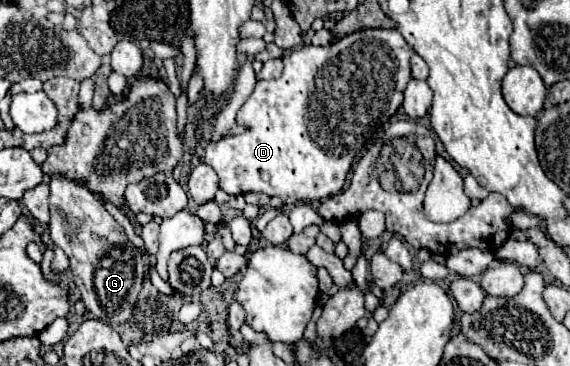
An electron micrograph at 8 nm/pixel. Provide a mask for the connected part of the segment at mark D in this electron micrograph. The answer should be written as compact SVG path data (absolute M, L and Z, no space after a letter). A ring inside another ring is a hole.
M367 29L367 31L357 31L351 33L339 41L333 41L331 45L325 47L315 47L315 45L303 45L303 47L295 47L293 51L283 55L283 73L279 79L271 79L271 81L259 81L253 89L253 93L249 95L249 99L243 103L243 107L237 113L237 123L243 125L247 131L235 137L225 137L221 141L211 141L209 147L205 149L205 163L211 165L217 175L219 175L219 187L229 193L229 195L241 195L241 193L265 193L269 197L281 197L283 203L287 207L295 205L297 201L315 201L315 199L323 199L329 195L337 195L343 189L345 177L351 169L353 159L357 157L357 153L363 149L363 145L367 143L367 139L371 139L377 129L389 121L389 117L401 107L403 103L403 91L407 87L407 83L411 81L411 69L409 69L409 59L413 55L413 47L403 39L403 35L397 29Z

